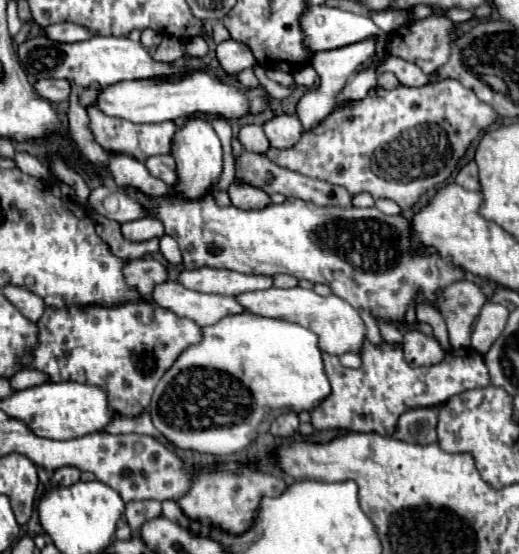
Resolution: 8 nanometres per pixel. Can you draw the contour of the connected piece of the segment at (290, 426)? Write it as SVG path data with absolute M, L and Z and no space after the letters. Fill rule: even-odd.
M284 413L280 415L280 437L292 437L298 431L298 415L296 413Z

